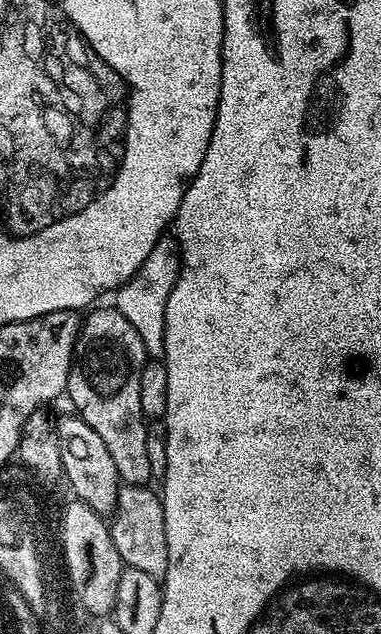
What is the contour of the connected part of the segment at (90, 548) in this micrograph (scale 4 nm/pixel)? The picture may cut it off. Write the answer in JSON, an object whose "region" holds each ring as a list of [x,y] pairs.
{"region":[[[72,500],[72,505],[63,509],[58,519],[59,547],[68,551],[68,561],[71,561],[76,587],[80,588],[85,604],[91,608],[91,613],[96,618],[104,618],[111,613],[118,594],[120,573],[126,567],[120,559],[118,550],[115,549],[109,525],[104,520],[105,517],[101,513],[94,511],[92,507],[80,500]]]}

